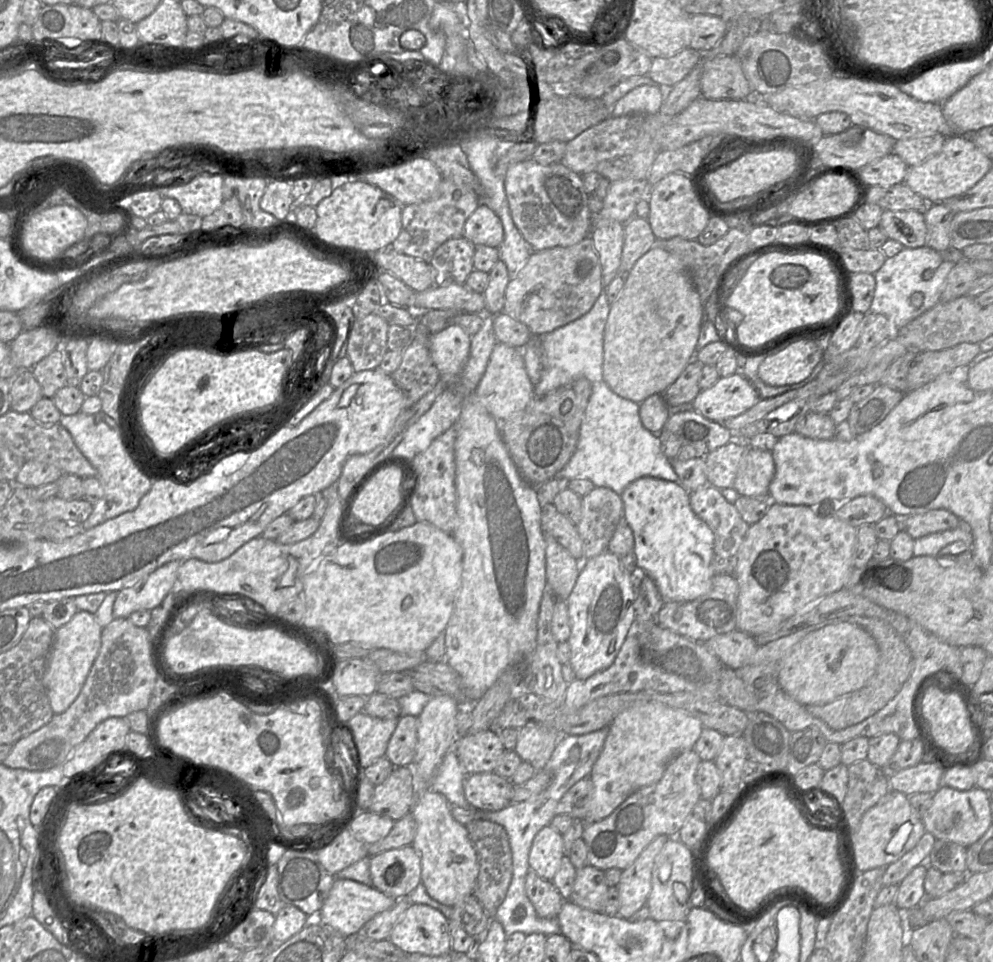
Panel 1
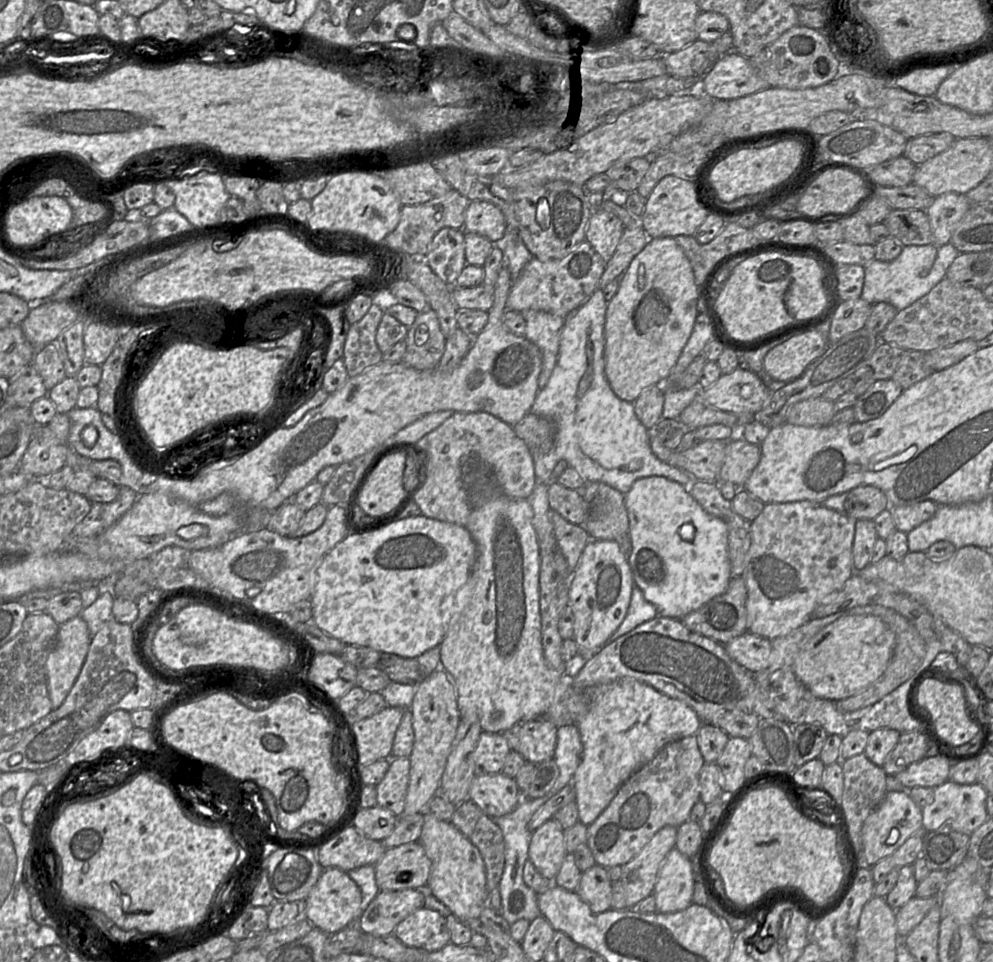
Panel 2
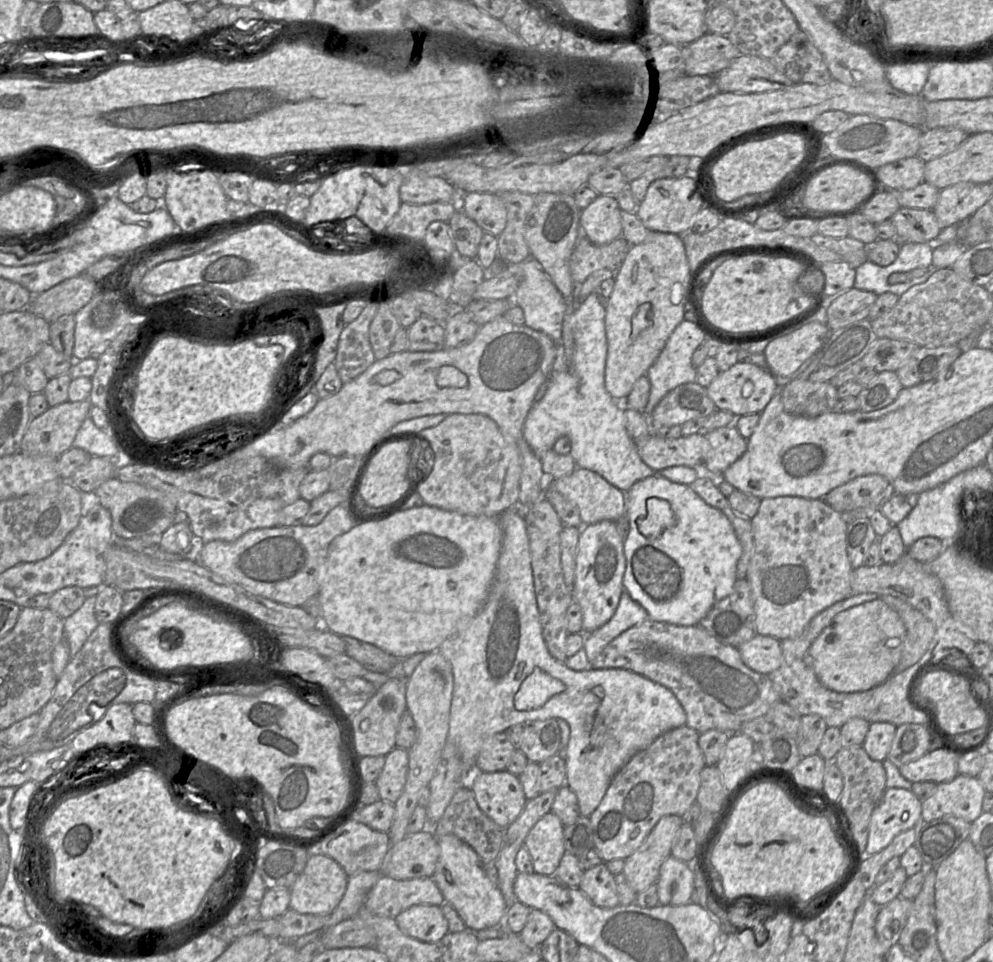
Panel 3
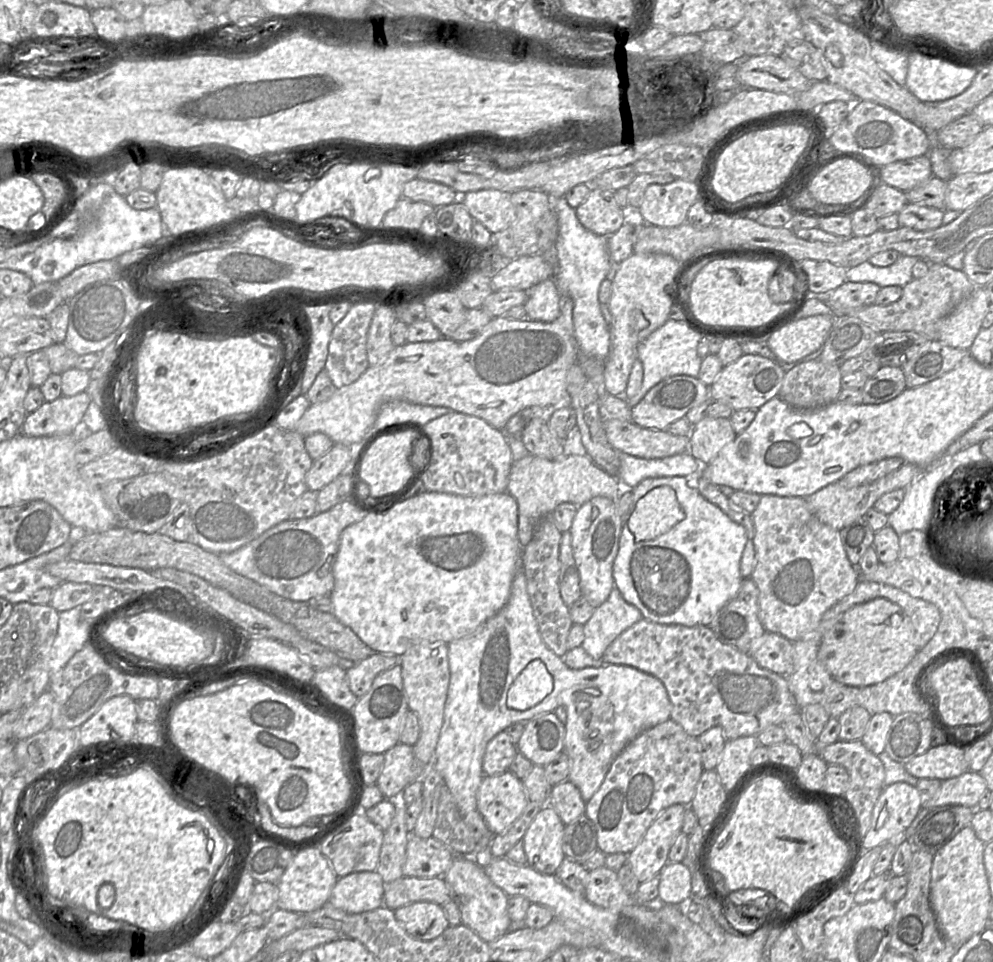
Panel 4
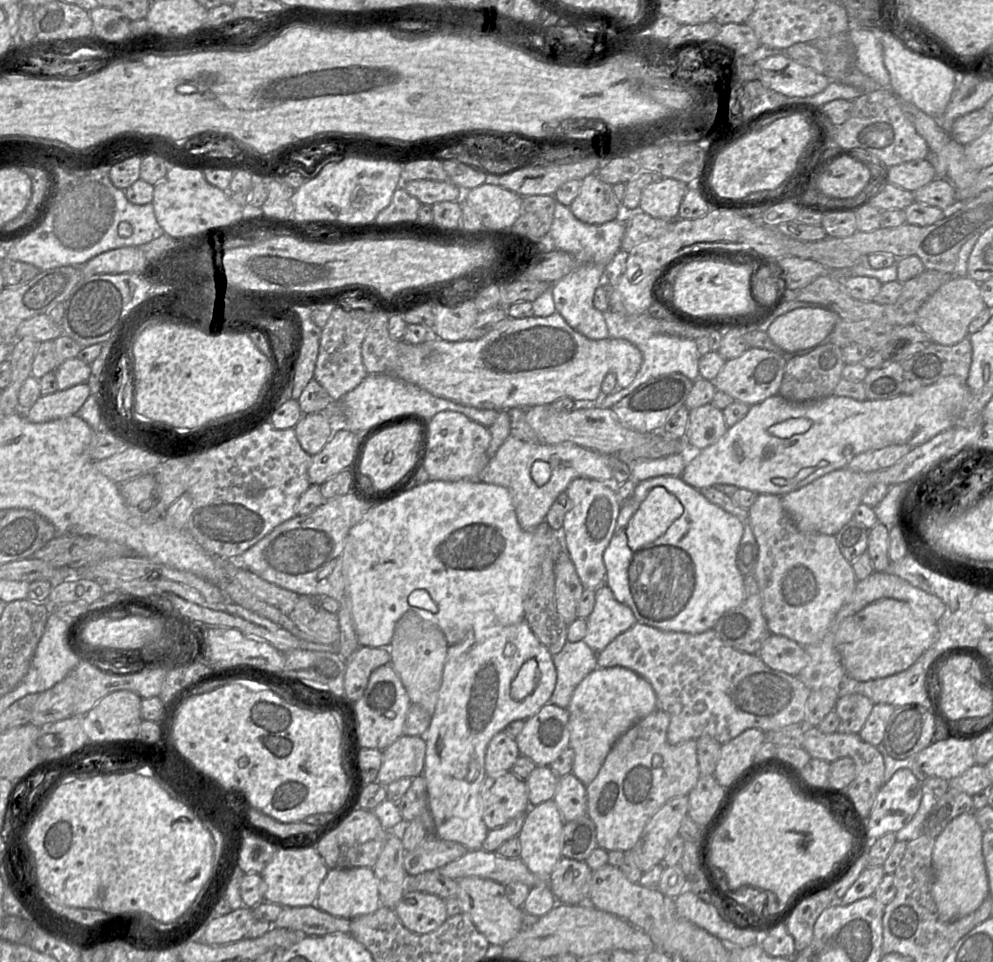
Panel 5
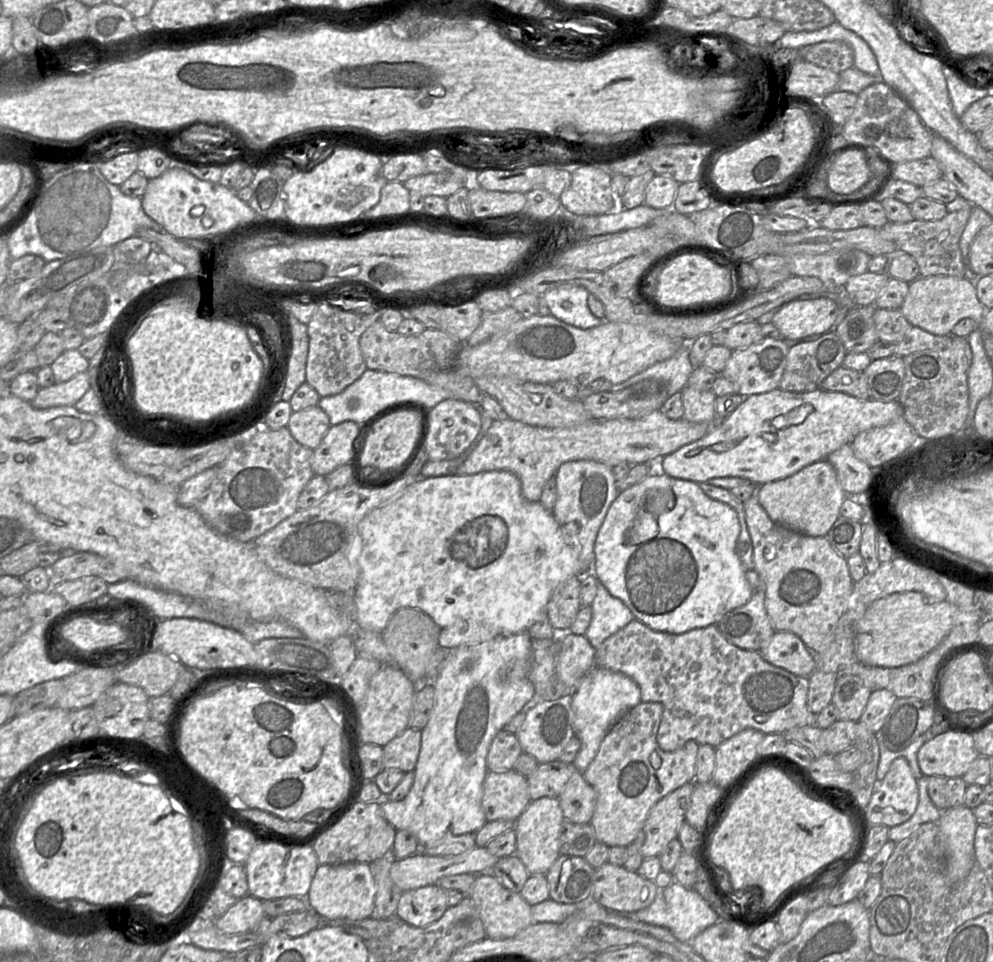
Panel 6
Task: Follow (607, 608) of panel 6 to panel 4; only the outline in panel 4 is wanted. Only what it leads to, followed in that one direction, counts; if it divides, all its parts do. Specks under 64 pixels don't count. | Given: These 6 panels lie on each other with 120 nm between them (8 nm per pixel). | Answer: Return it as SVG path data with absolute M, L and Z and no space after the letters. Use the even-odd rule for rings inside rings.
M614 586L607 600L594 609L594 612L583 625L584 640L582 647L595 663L599 663L608 646L629 627L643 619L638 608L625 601L620 591Z

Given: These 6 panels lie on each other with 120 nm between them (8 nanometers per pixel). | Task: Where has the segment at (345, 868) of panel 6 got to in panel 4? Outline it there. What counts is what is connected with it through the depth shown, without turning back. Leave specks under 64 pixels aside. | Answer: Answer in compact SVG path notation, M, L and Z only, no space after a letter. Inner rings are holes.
M355 872L338 878L329 903L350 914L373 911L383 906L384 882L380 874Z

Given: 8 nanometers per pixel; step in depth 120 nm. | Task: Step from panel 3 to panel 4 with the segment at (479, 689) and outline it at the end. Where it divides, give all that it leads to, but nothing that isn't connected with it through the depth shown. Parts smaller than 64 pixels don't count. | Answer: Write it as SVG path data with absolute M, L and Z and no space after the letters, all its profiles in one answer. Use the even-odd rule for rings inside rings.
M520 569L515 575L515 578L512 582L509 599L504 607L493 617L489 618L475 633L448 644L448 661L450 679L444 707L443 725L435 749L433 765L442 776L444 785L451 792L461 815L478 811L477 790L483 777L485 776L482 770L482 762L488 742L498 733L504 731L507 727L514 723L527 722L537 716L554 712L558 706L566 707L567 722L564 752L567 754L570 760L570 773L568 779L580 790L582 798L587 803L598 791L614 759L623 751L623 749L639 734L669 720L671 716L671 701L664 684L658 678L634 667L619 664L594 664L593 666L579 670L571 669L564 663L562 657L557 656L552 650L550 650L540 635L538 623L534 616L530 598L527 593L525 574L522 569Z

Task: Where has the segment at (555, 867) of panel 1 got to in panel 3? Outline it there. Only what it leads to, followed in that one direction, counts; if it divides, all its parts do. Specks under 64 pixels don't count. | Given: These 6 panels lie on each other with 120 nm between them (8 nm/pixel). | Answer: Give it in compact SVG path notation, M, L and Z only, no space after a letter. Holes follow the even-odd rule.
M552 811L548 812L529 831L523 845L530 854L535 873L555 875L566 853L563 823Z

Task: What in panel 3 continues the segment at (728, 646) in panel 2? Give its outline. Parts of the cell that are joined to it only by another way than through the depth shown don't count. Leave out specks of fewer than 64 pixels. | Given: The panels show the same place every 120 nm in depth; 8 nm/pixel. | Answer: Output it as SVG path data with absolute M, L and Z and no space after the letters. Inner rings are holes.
M756 634L738 650L744 664L761 674L769 675L782 664L781 641L772 636Z

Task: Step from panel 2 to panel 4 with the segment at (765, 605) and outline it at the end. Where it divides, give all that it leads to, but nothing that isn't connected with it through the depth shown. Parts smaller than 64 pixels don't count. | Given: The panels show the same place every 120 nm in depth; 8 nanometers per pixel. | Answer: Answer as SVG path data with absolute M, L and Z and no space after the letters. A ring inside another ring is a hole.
M761 495L751 519L754 526L755 566L749 578L759 591L759 619L767 632L796 642L813 632L823 614L855 590L860 581L860 572L847 557L840 531L821 522L809 508L805 497Z

